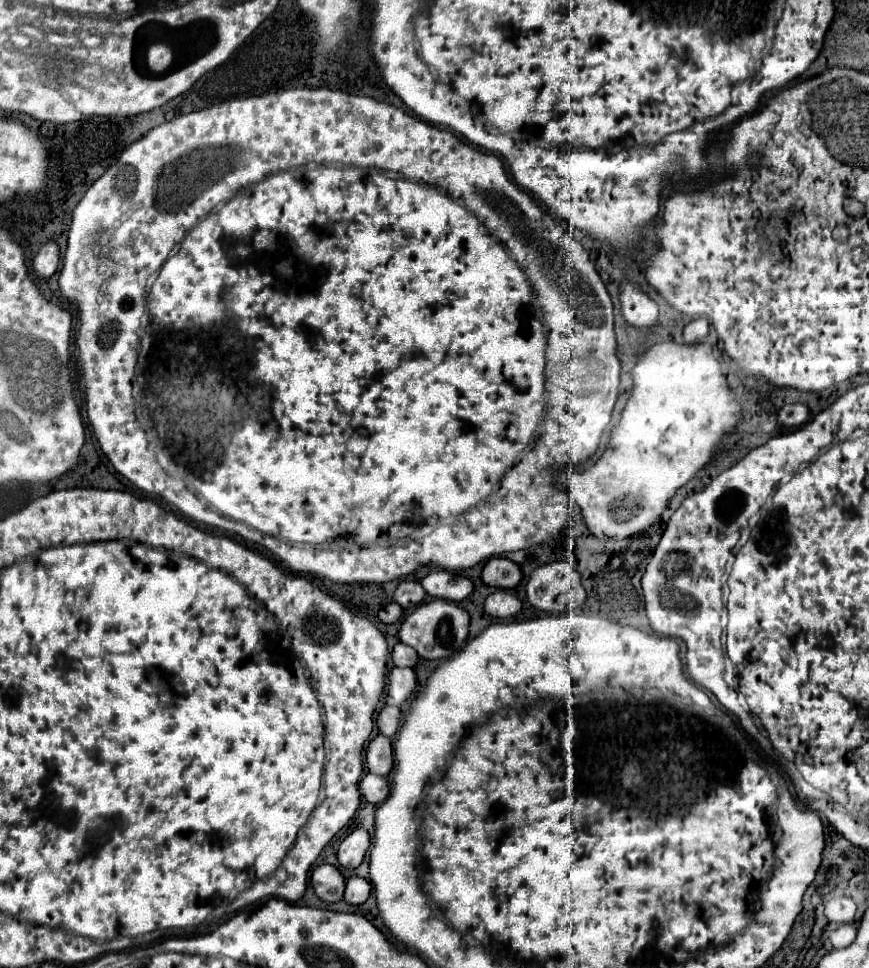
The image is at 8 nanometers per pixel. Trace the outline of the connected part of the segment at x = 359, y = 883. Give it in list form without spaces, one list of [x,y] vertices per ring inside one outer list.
[[[350,877],[346,881],[346,891],[344,891],[344,901],[348,901],[350,905],[362,905],[368,895],[372,891],[372,885],[368,883],[368,879],[362,877]]]

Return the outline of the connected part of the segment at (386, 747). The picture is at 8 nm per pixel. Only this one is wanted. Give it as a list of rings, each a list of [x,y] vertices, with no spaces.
[[[378,733],[368,749],[366,749],[366,765],[368,765],[368,771],[374,773],[374,775],[382,775],[386,777],[394,765],[394,757],[392,757],[392,743],[386,735]]]

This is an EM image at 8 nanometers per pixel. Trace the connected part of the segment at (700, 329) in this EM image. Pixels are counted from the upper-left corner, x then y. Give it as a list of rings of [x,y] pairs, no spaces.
[[[704,317],[694,319],[684,329],[684,343],[700,343],[708,335],[708,321]]]

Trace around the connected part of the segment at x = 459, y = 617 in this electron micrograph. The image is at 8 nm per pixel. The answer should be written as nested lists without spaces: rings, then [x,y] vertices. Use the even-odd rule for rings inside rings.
[[[434,599],[430,603],[422,603],[412,613],[408,613],[400,627],[400,641],[414,647],[416,653],[422,659],[438,661],[454,655],[460,651],[468,639],[468,627],[470,627],[470,615],[462,607],[448,603],[444,599]]]

